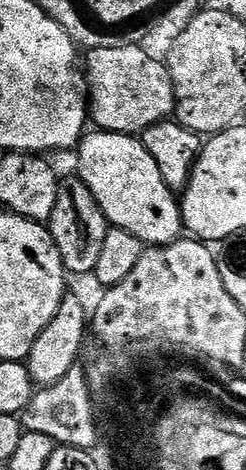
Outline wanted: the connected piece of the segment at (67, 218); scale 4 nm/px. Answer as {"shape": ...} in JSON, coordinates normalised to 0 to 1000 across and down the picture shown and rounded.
{"shape":[[[325,374],[244,387],[224,423],[224,449],[207,449],[191,485],[224,509],[224,526],[240,526],[240,543],[264,562],[268,583],[390,583],[402,540],[419,536],[419,515],[431,513],[435,491],[451,481],[419,457],[386,415],[370,415],[354,389],[337,389]]]}

